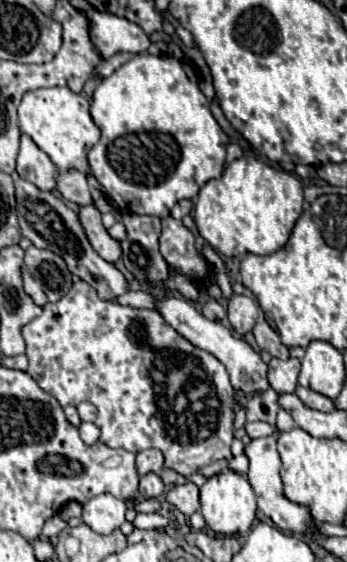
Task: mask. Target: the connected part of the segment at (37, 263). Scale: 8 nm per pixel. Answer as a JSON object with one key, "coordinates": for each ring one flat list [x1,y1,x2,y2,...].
{"coordinates":[[34,245,26,249,22,277,26,293,38,305,58,301,72,287,72,273,68,271,64,259]]}

